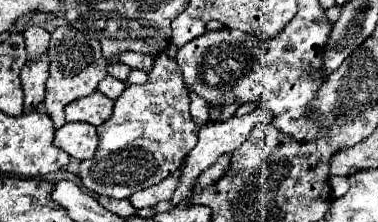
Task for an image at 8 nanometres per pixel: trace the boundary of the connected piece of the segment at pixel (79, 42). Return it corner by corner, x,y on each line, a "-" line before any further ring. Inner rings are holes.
68,25
52,31
52,39
50,39
50,47
48,47
48,59
50,59
50,77
46,81
44,107
46,107
46,113
54,121
54,127
58,129
66,123
64,107
74,99
80,99
80,97
94,93
98,83
108,73
106,73
106,59
100,53
100,43
96,39
90,39
84,33
68,27

